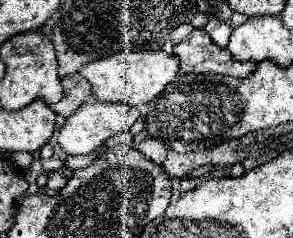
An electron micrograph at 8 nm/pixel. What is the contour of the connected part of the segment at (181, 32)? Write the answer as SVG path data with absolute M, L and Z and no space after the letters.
M183 23L183 25L179 25L171 35L169 35L169 39L167 39L167 43L165 43L165 51L167 53L171 53L171 49L173 49L173 45L175 43L179 43L179 41L183 41L189 33L191 33L191 29L193 29L193 25L191 23Z

